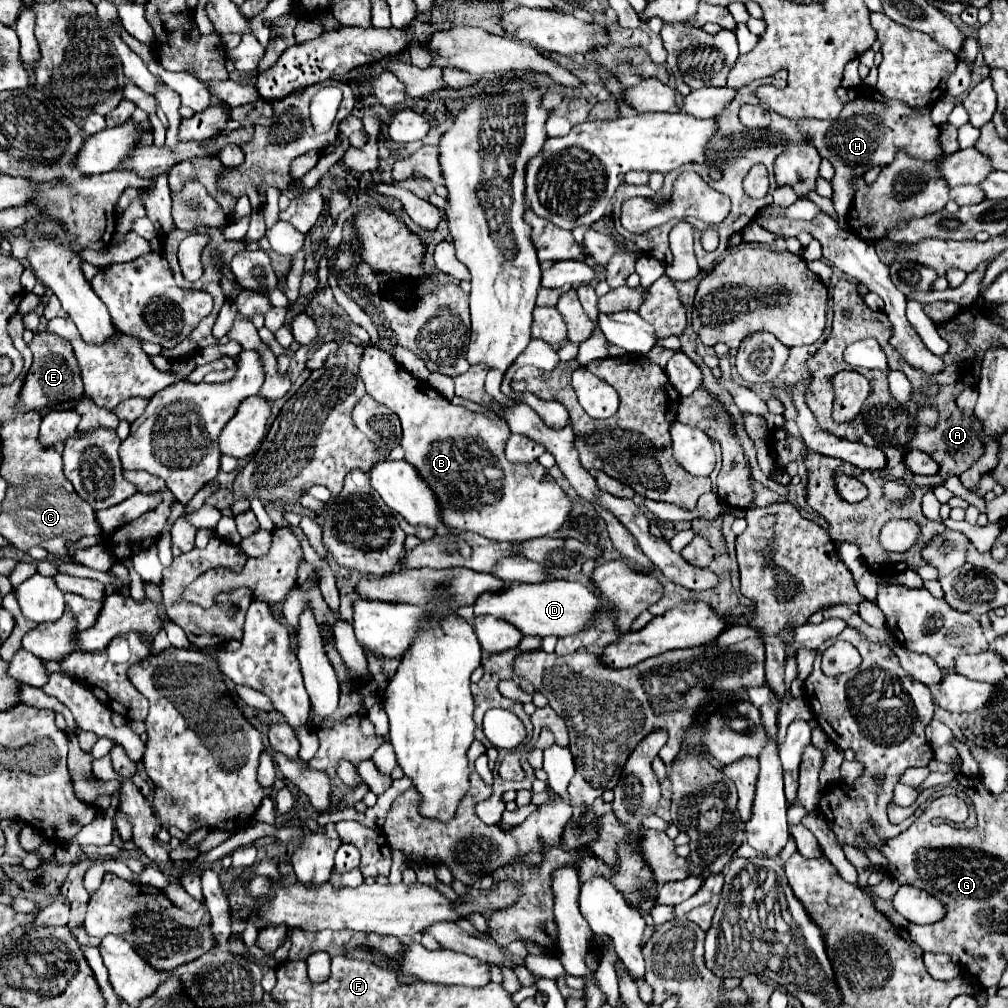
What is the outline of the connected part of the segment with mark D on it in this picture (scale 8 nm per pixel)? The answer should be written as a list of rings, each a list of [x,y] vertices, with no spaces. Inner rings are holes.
[[[554,580],[554,582],[542,582],[542,584],[514,584],[508,586],[506,590],[498,594],[484,594],[478,604],[474,606],[474,616],[478,614],[492,614],[496,618],[508,620],[516,628],[522,630],[522,634],[536,634],[536,636],[568,636],[568,634],[578,634],[586,626],[592,624],[600,610],[598,598],[580,582],[568,582],[568,580]]]

